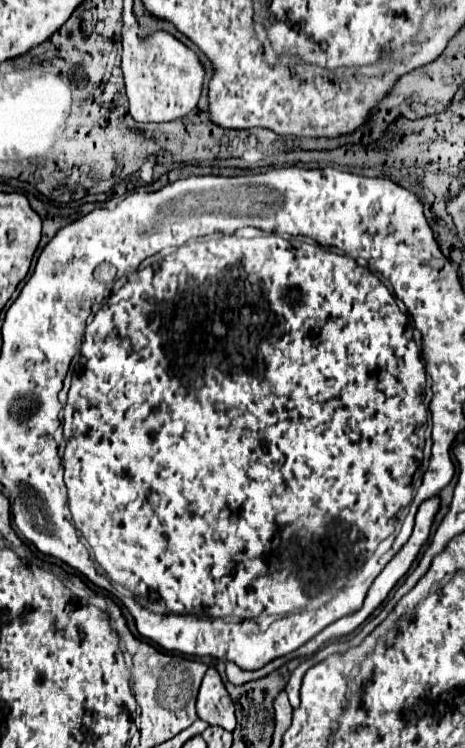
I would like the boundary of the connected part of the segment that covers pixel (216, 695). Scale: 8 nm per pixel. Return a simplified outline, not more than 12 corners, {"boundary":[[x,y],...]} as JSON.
{"boundary":[[215,667],[203,677],[197,715],[235,729],[235,707]]}

